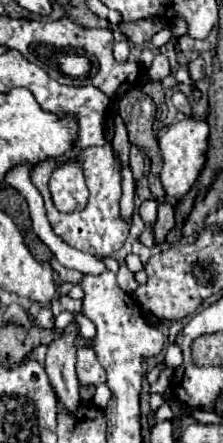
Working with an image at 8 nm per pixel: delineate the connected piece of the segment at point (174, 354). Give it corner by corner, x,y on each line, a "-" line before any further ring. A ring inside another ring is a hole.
175,343
171,344
167,348
166,354
164,356
164,362
166,366
168,368
172,368
172,370
174,370
176,366
180,366
180,364
182,364
183,356
179,347

